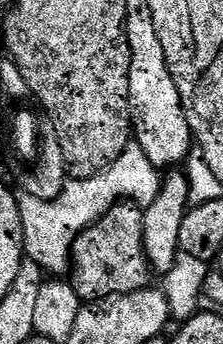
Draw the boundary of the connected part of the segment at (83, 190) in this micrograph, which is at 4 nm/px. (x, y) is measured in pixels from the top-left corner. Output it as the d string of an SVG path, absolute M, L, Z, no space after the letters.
M130 143L127 149L100 176L84 180L68 179L57 198L33 198L33 194L19 192L19 213L23 231L23 251L26 259L32 260L47 274L70 273L71 247L75 239L89 226L93 226L114 204L130 198L140 206L152 204L159 193L160 169L145 158L145 150L137 143Z

